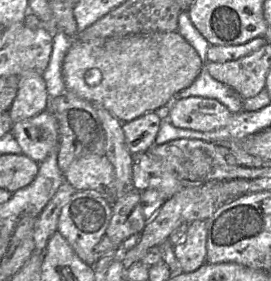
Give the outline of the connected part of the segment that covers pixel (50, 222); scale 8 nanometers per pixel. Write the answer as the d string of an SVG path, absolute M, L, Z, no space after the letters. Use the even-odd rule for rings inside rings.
M66 181L46 204L34 225L35 252L44 252L49 238L57 231L60 212L76 190Z

